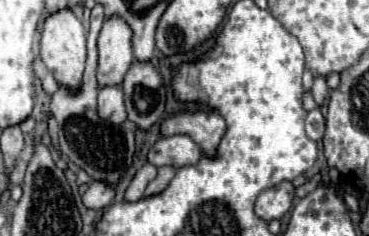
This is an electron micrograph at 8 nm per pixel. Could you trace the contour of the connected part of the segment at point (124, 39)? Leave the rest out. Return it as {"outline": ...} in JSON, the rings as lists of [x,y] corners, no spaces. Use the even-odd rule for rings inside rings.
{"outline":[[[119,16],[105,20],[97,38],[97,48],[99,48],[97,66],[99,88],[121,84],[123,76],[133,64],[129,26]]]}

